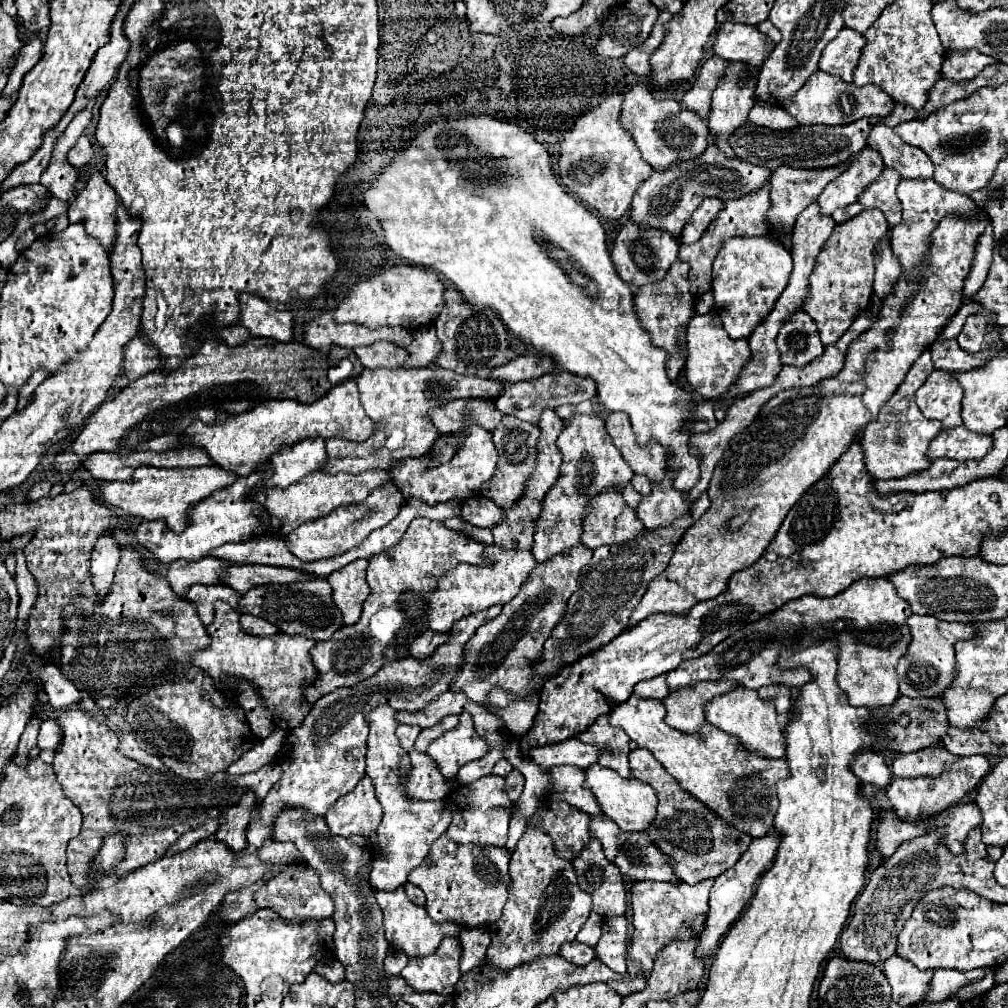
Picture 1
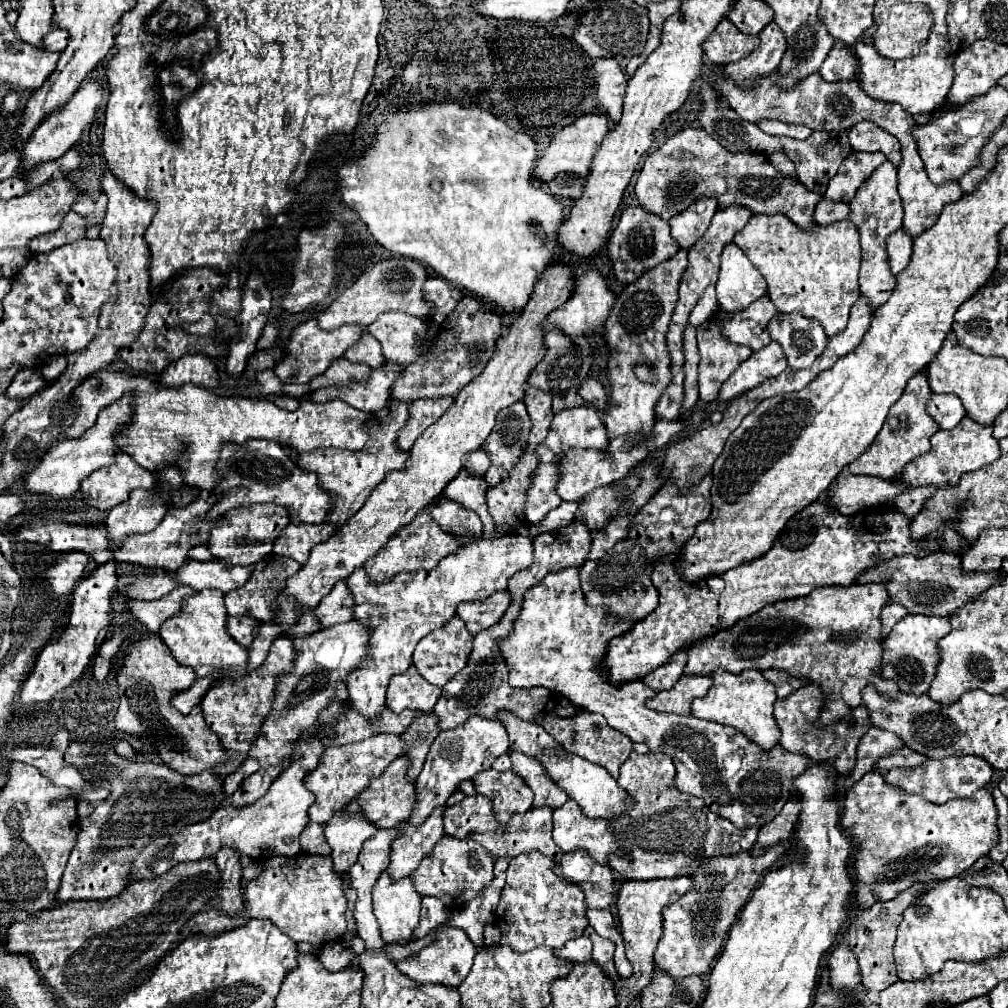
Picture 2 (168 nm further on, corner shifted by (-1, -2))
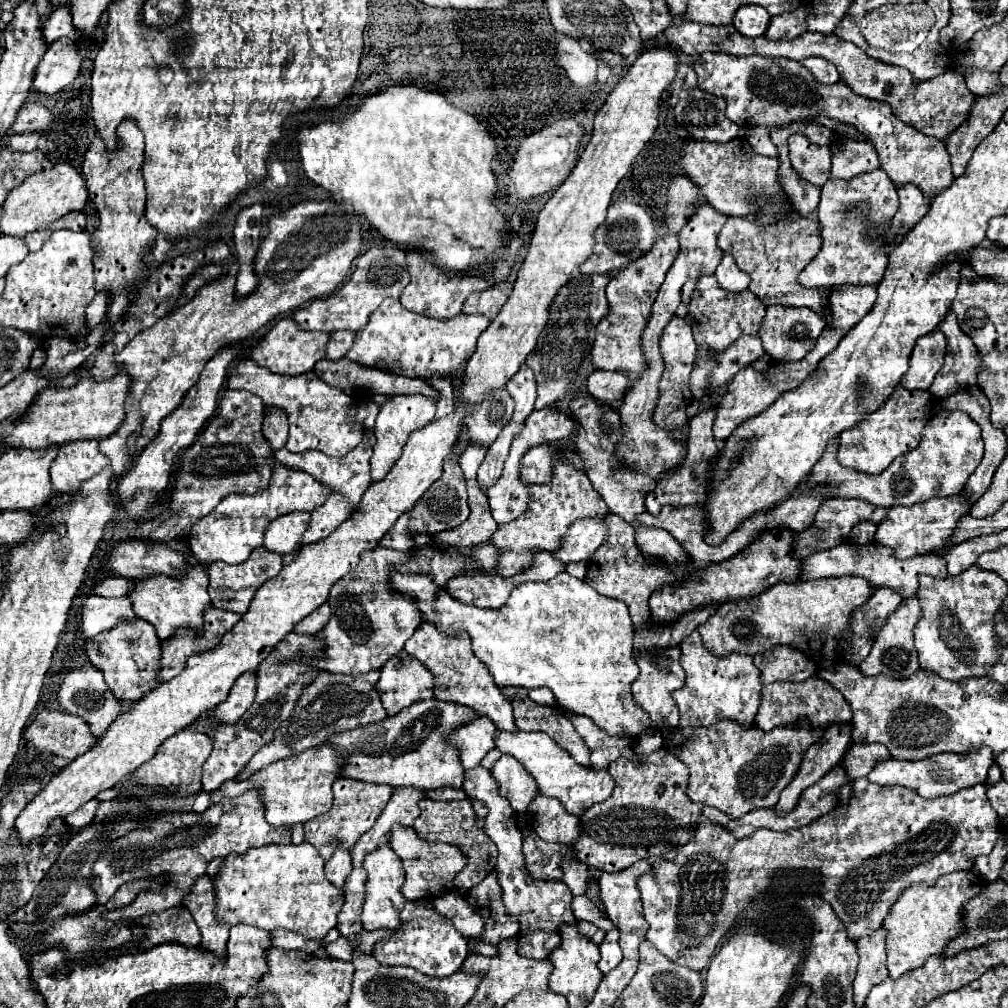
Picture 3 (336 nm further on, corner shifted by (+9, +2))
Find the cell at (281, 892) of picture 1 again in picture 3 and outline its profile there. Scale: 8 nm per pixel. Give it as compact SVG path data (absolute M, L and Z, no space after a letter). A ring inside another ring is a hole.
M304 844L262 846L248 854L228 854L224 868L212 878L216 892L216 920L228 926L250 924L262 930L288 928L310 940L322 940L336 926L336 916L344 898L334 884L324 878L324 860L318 850Z

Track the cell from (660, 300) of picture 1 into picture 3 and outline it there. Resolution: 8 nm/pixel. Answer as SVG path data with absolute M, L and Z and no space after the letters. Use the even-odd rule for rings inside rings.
M666 234L662 236L656 246L644 254L644 258L638 258L632 262L632 266L620 270L606 286L606 296L610 310L596 326L596 342L592 348L592 362L600 370L618 370L628 372L630 380L636 382L640 372L644 370L644 356L640 346L640 336L644 326L650 318L652 302L656 300L656 294L666 278L666 272L670 270L674 258L678 254L678 236Z

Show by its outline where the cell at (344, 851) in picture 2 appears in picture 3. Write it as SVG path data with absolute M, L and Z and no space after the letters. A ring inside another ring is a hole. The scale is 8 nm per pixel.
M336 848L334 856L326 862L326 878L332 882L342 894L344 894L344 882L348 880L348 874L352 872L352 858L350 852L344 848Z

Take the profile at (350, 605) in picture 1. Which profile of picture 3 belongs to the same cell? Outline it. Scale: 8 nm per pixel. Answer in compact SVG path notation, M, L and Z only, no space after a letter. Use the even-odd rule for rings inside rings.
M322 604L308 618L304 618L302 622L298 622L296 628L294 628L294 632L296 634L316 634L318 630L322 630L322 626L328 622L328 618L330 618L330 608L328 608L328 604Z

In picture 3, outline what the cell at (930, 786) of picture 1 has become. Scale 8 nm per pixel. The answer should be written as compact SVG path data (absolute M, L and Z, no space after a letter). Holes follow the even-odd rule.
M974 750L968 754L958 754L958 752L944 752L944 754L934 754L924 760L894 760L888 758L886 762L876 762L874 770L868 774L868 780L880 786L904 786L914 792L918 792L922 798L936 798L936 796L950 796L966 786L976 786L984 784L988 776L988 768L992 766L992 750Z

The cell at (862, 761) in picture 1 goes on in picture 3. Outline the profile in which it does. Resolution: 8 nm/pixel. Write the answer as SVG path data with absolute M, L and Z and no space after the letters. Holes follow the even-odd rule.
M808 678L804 682L774 682L774 684L766 684L762 688L762 698L760 698L760 708L758 714L754 716L754 724L760 726L762 730L774 730L776 726L784 726L784 724L794 724L800 716L808 718L808 722L812 724L812 728L828 728L830 724L844 724L850 722L852 712L848 702L844 700L844 696L832 688L828 682L820 680L820 678Z

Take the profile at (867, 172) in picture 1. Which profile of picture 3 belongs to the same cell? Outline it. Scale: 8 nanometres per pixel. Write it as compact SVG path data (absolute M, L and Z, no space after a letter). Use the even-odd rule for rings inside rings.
M836 138L830 144L832 150L832 178L854 178L878 168L878 154L870 142L854 142L848 138Z

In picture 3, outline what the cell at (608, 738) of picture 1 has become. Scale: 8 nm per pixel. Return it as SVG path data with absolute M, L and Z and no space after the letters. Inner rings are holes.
M514 698L514 722L520 730L526 732L546 732L560 748L564 748L578 764L588 766L588 748L584 740L574 730L570 716L560 706L540 706L526 698Z

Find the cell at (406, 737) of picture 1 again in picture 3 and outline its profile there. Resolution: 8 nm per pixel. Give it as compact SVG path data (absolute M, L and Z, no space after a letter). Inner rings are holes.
M330 744L312 748L312 750L304 750L300 754L288 756L280 762L272 762L272 766L266 766L264 770L258 770L256 774L252 774L252 778L244 778L244 782L240 782L238 778L232 778L228 782L224 782L224 786L220 786L220 790L212 792L212 804L222 802L224 798L234 798L244 794L246 790L258 790L262 796L262 804L264 804L264 816L272 826L294 826L294 824L304 824L310 818L316 818L320 814L324 814L332 804L332 782L338 778L338 770L344 764L344 758L338 758L336 750Z

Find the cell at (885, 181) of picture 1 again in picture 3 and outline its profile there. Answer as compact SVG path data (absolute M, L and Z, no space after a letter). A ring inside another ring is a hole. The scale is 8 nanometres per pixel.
M874 170L868 174L860 174L856 178L850 180L836 180L830 178L824 186L822 186L822 194L820 194L820 204L818 204L818 220L822 224L822 248L818 252L818 256L810 262L808 268L804 268L800 272L800 286L808 286L808 288L828 288L828 286L840 286L840 284L878 284L880 278L884 278L884 270L888 264L888 256L884 252L884 246L880 240L872 240L872 234L866 236L864 228L868 228L866 224L862 224L860 220L860 212L858 206L862 202L868 202L868 220L874 224L888 224L890 218L896 214L898 210L898 194L896 188L892 184L892 180L888 178L888 174L884 170Z

